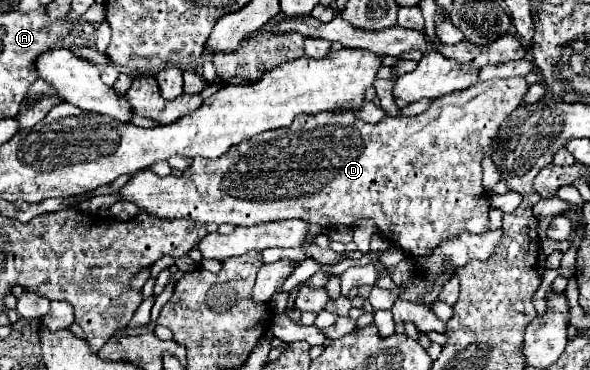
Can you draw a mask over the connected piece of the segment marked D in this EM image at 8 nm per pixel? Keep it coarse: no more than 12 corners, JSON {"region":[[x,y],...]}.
{"region":[[525,77],[377,125],[299,115],[119,195],[161,219],[487,231]]}

